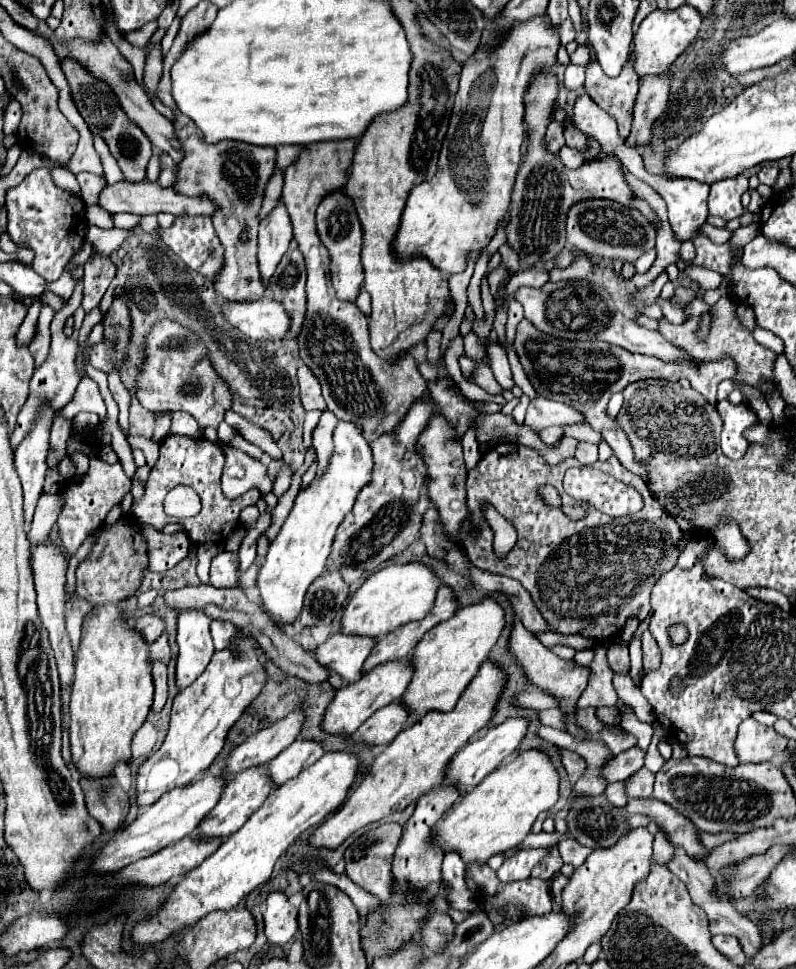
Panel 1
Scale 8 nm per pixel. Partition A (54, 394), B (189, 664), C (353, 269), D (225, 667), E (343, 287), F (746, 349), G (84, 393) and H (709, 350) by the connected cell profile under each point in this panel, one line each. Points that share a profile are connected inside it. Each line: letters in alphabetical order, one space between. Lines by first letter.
A
B
C E
D
F H
G

